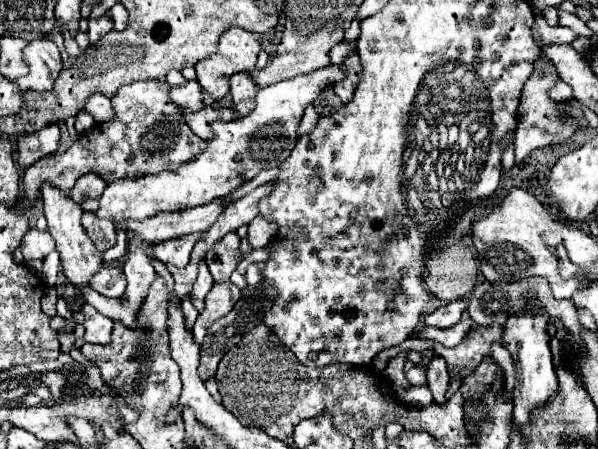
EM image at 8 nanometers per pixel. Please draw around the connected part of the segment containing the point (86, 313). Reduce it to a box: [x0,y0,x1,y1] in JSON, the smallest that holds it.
[81,303,113,343]

